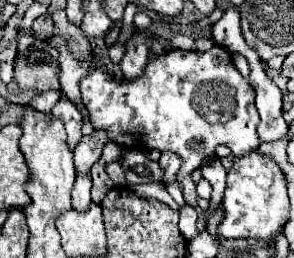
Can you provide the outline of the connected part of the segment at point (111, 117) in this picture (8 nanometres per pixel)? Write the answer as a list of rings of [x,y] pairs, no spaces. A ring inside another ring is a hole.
[[[213,45],[207,53],[173,49],[163,55],[151,55],[143,75],[135,81],[109,77],[99,57],[93,57],[89,73],[79,81],[79,89],[93,127],[107,131],[109,139],[123,149],[169,149],[183,157],[177,175],[185,203],[191,207],[197,207],[191,173],[207,157],[213,157],[217,145],[227,145],[239,157],[255,151],[261,143],[257,137],[255,89],[235,69],[231,53],[219,45]]]

